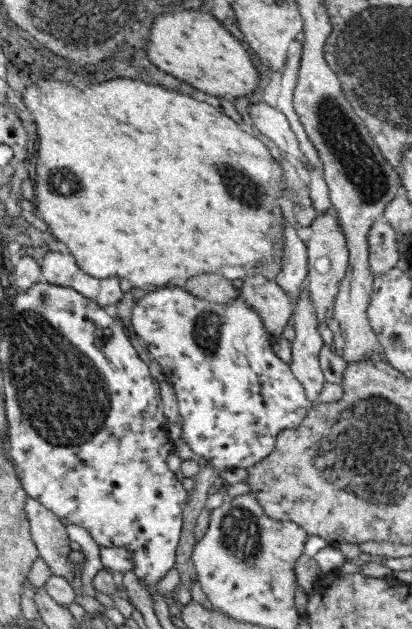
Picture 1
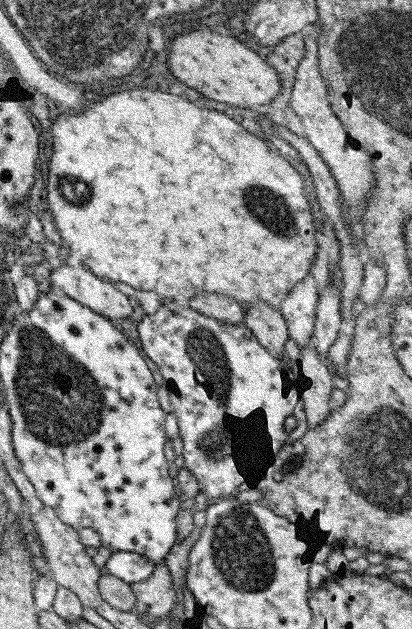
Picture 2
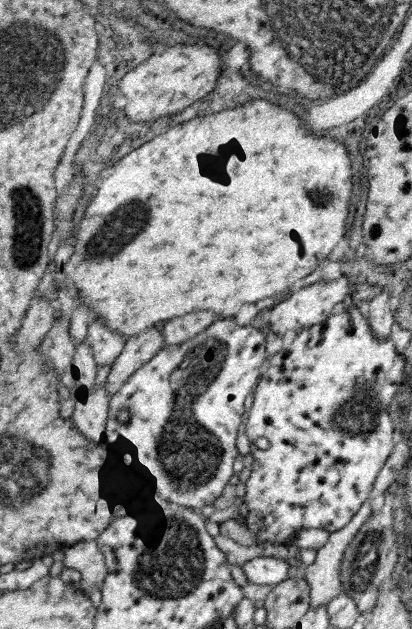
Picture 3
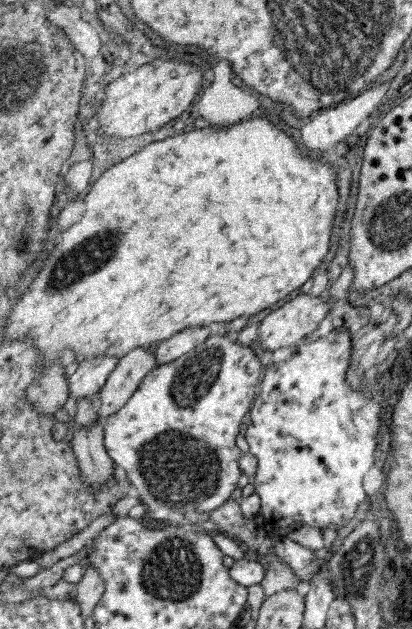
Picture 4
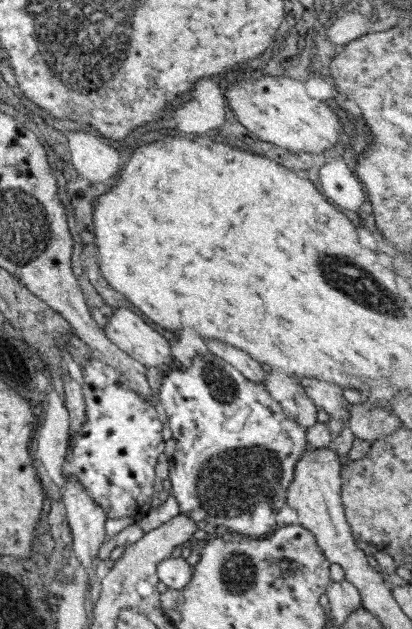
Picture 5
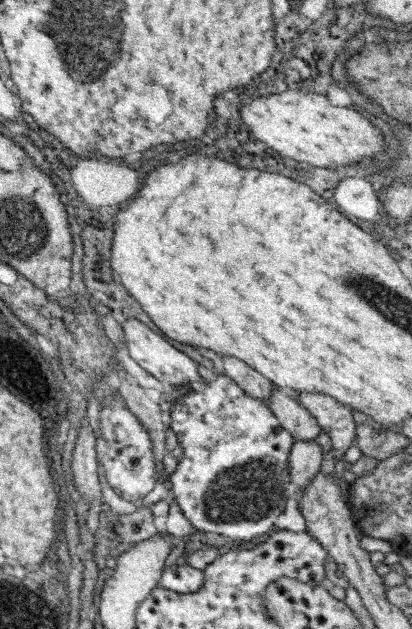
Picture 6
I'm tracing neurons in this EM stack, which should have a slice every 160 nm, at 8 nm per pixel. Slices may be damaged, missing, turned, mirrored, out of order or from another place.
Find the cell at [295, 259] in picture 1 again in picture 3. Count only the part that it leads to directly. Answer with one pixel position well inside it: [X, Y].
[107, 345]

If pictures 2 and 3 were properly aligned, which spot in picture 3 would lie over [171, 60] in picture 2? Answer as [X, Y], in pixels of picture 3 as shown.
[240, 60]

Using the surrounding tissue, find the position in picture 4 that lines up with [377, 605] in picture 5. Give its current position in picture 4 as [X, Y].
[34, 605]

